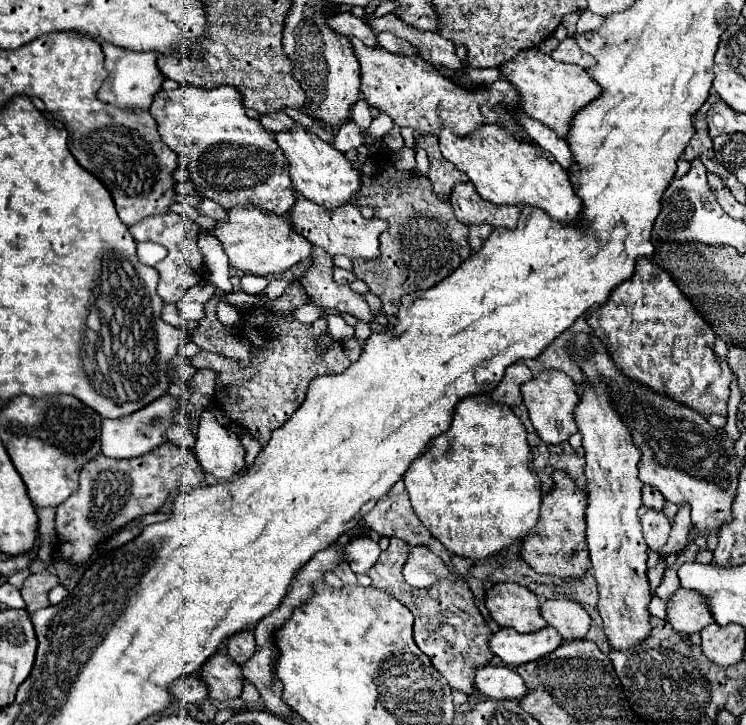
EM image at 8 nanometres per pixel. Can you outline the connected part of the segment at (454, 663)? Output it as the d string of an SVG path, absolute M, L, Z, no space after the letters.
M391 538L389 548L381 552L377 564L367 574L377 590L391 594L411 610L411 614L415 616L415 626L413 626L415 642L431 658L433 666L441 672L441 676L449 682L449 686L453 690L471 696L475 692L473 686L475 670L479 666L489 664L493 658L493 652L487 646L491 630L487 628L465 578L461 576L457 576L455 580L441 578L429 588L409 586L403 578L403 566L407 562L407 554L409 554L409 544L399 538Z

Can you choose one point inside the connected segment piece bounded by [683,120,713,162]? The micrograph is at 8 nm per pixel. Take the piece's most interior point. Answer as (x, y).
(700, 144)

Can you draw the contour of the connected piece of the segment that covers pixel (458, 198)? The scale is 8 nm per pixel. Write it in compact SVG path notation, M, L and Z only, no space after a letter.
M471 182L457 184L453 188L453 194L449 198L453 212L457 220L461 220L465 226L475 224L489 224L493 228L515 228L519 220L519 208L517 206L497 206L491 202L485 202L475 186Z

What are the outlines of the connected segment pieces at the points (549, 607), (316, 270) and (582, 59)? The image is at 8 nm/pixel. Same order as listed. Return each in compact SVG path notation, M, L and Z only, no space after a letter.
M569 598L545 600L541 606L541 616L561 634L565 642L583 640L591 628L591 616L587 610Z
M313 248L313 266L301 278L301 284L315 306L331 308L335 312L347 312L357 320L371 326L373 332L387 332L389 328L375 322L365 298L353 292L349 286L341 286L333 280L333 260L321 248Z
M569 36L569 38L565 38L555 50L553 50L553 60L557 60L557 62L567 62L567 64L577 64L577 66L581 66L581 68L591 68L597 60L593 60L593 56L591 54L587 54L587 52L583 52L581 48L579 48L579 44Z

